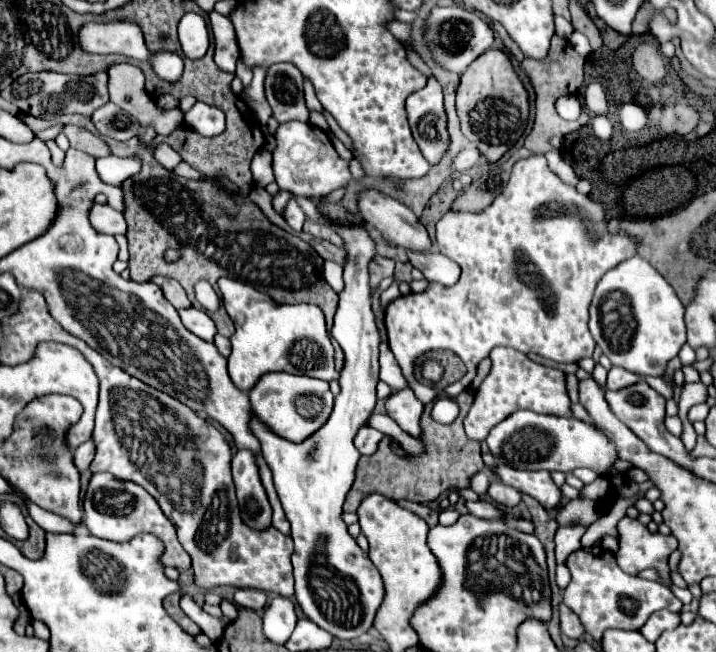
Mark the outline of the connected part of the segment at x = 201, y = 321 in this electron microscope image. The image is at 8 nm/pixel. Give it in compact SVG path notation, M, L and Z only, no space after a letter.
M195 307L189 309L179 309L179 317L183 321L183 325L197 337L205 339L205 341L213 341L217 329L215 323L211 321L211 317L205 311L199 311Z

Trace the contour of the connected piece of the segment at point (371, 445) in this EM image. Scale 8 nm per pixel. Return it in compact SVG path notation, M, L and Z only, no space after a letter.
M363 425L355 435L355 447L359 449L361 455L373 455L381 437L383 437L383 433L379 433L377 429L373 429L369 425Z

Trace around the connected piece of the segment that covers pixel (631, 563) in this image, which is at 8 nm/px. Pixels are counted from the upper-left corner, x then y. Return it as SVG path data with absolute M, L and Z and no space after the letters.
M623 517L617 523L617 533L619 533L619 551L615 553L617 563L621 569L629 575L639 575L645 569L655 569L659 573L659 583L671 589L671 569L669 569L669 555L677 549L677 539L673 535L661 535L661 533L651 533L645 525L641 525L637 519Z

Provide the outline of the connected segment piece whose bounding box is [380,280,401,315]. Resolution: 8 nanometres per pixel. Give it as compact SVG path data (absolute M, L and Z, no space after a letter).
M394 280L393 283L390 285L390 287L385 291L383 291L380 296L381 309L382 309L383 315L389 303L391 303L391 301L395 300L400 295L401 293L399 291L399 285L396 282L396 280Z

